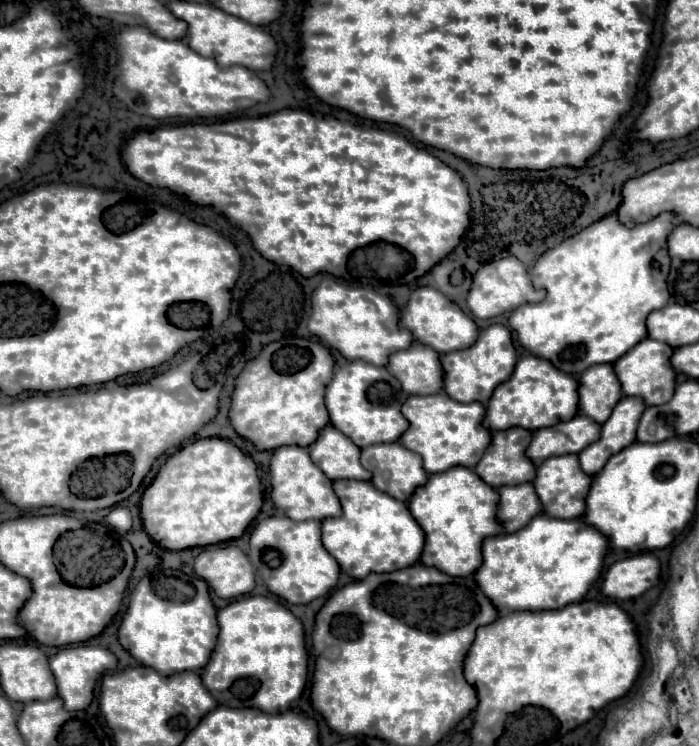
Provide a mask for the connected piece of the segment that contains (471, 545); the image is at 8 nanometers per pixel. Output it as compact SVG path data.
M452 467L444 473L430 475L428 483L420 485L410 497L408 509L426 533L420 563L452 577L474 573L482 565L482 541L502 531L496 521L496 489L486 485L468 467Z

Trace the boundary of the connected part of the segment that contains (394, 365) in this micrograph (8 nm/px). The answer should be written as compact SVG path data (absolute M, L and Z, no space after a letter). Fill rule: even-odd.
M412 343L408 349L392 353L386 369L410 395L428 395L442 389L440 359L428 345Z

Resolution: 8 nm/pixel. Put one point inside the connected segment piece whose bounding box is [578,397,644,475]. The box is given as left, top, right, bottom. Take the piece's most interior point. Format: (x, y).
(619, 431)

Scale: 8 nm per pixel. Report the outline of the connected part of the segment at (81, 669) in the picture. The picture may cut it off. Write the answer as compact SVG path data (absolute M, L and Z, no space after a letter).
M92 645L64 647L54 657L50 657L50 671L52 671L56 687L58 687L58 697L64 701L64 709L68 709L68 711L86 709L94 697L96 681L106 671L114 671L114 669L116 669L116 657L110 651L106 651L102 647L92 647Z

